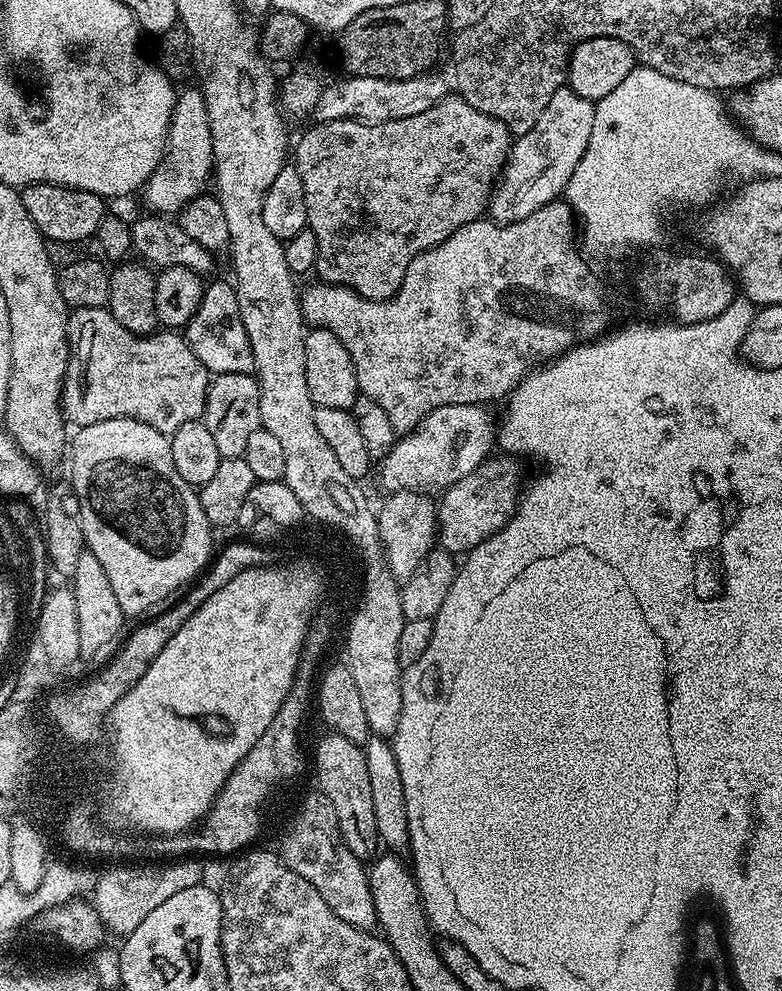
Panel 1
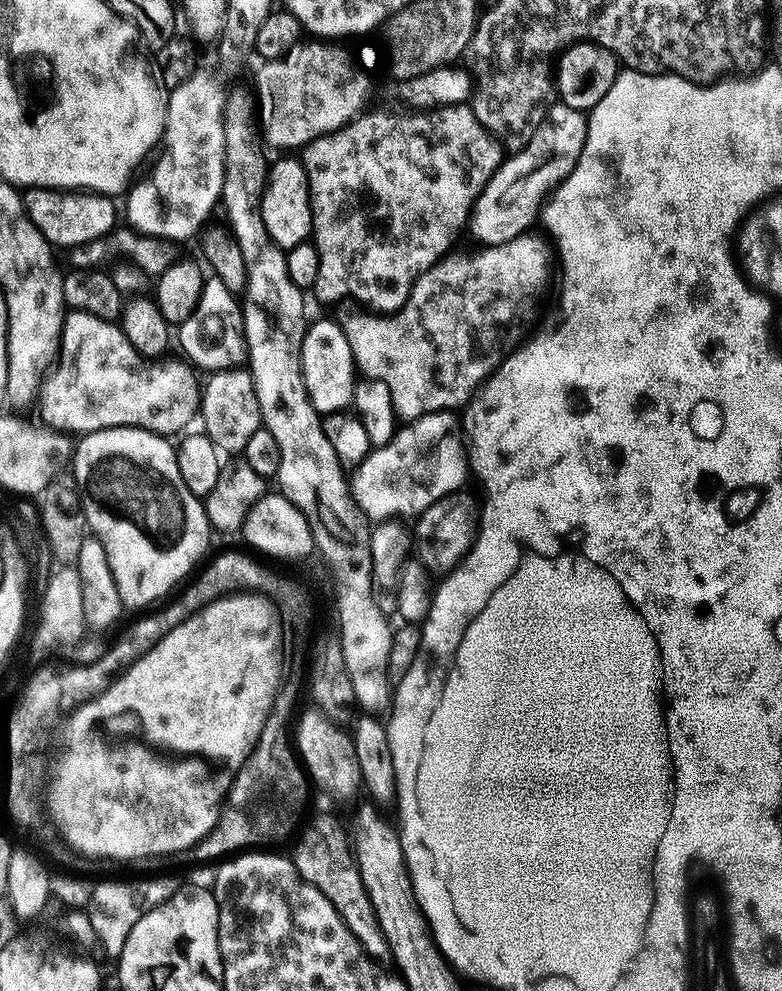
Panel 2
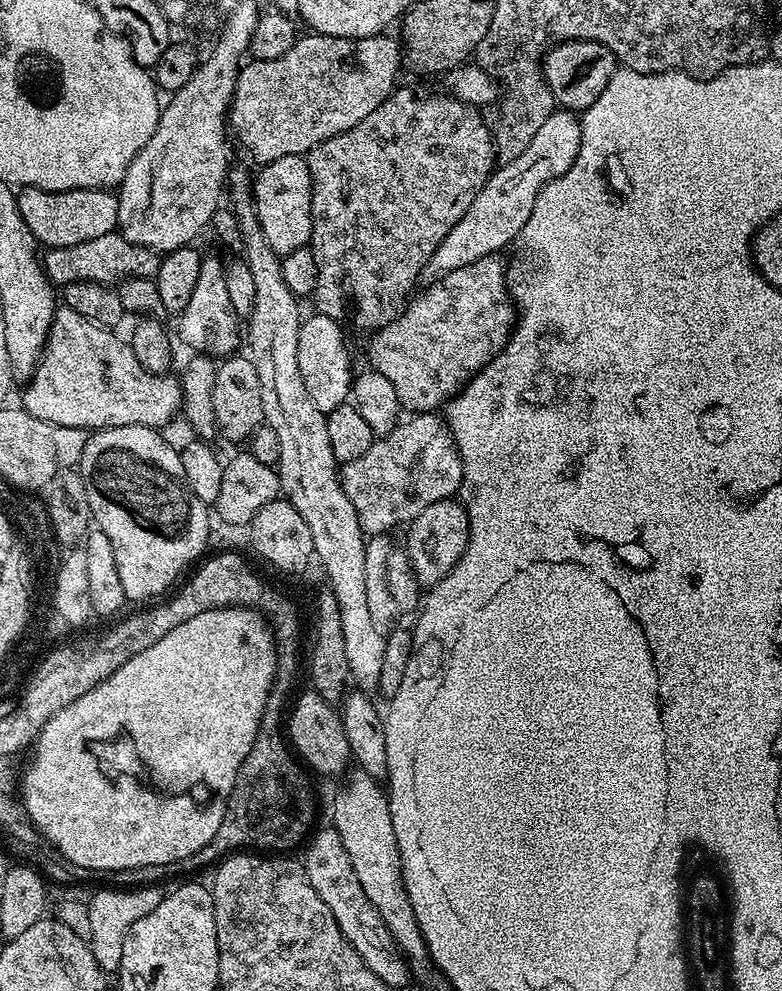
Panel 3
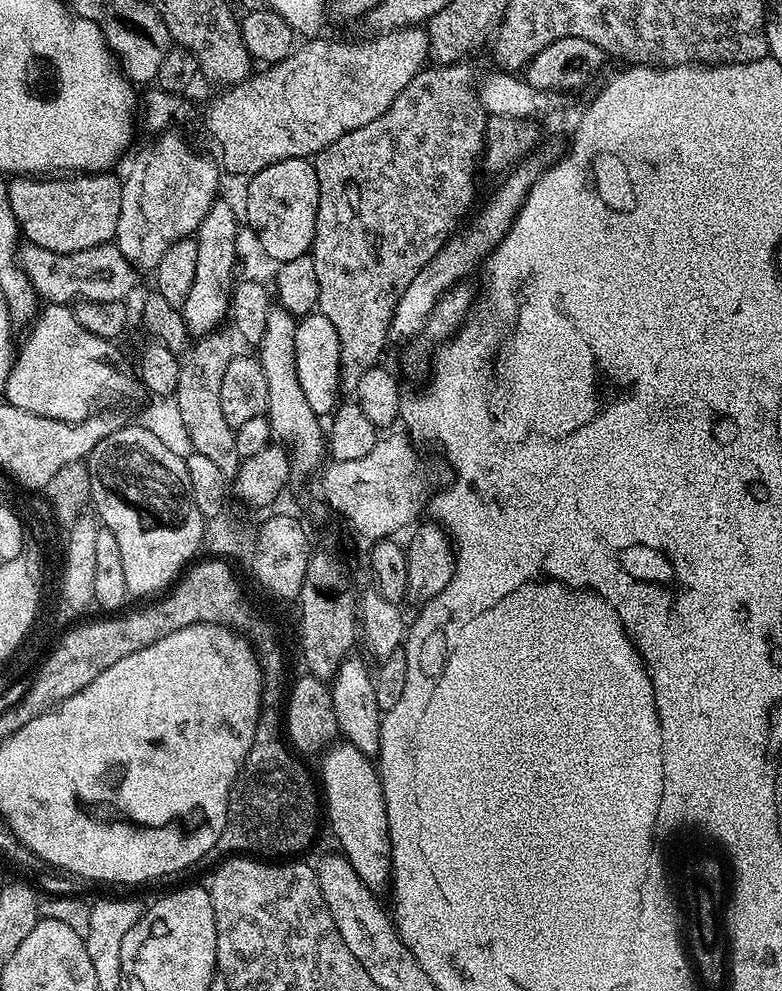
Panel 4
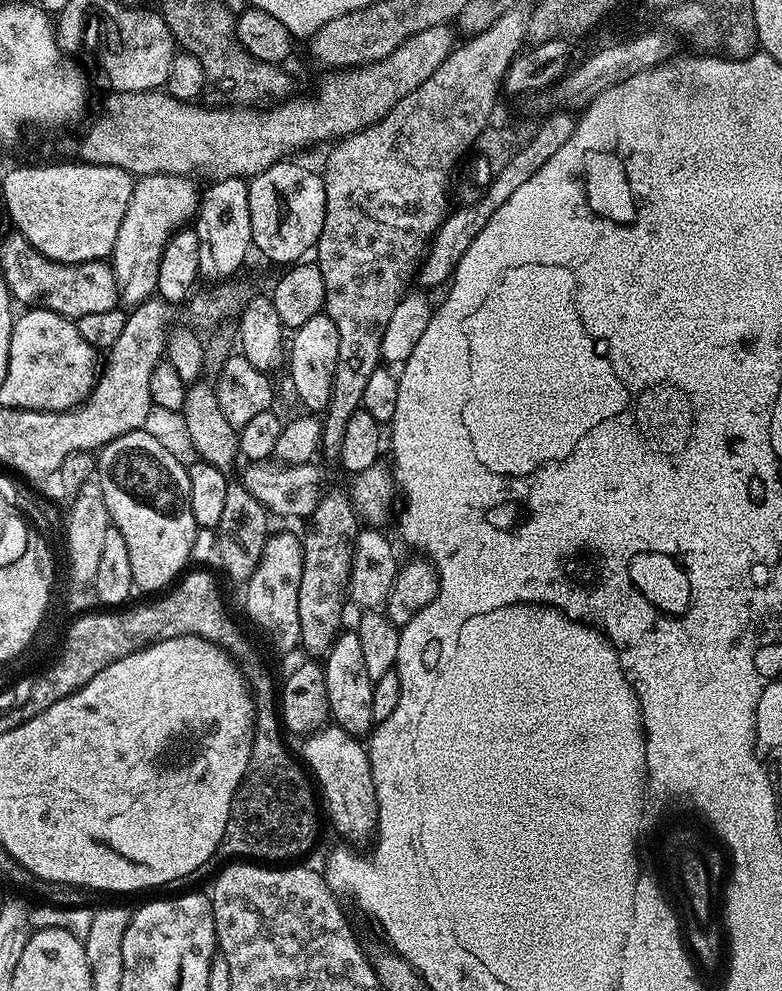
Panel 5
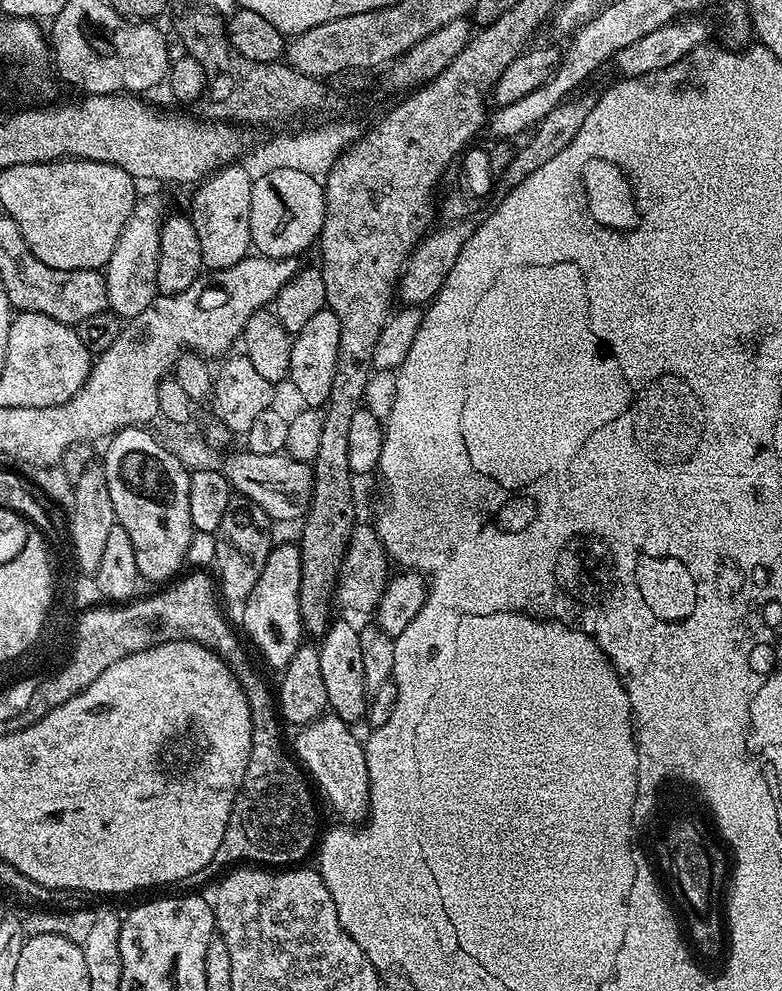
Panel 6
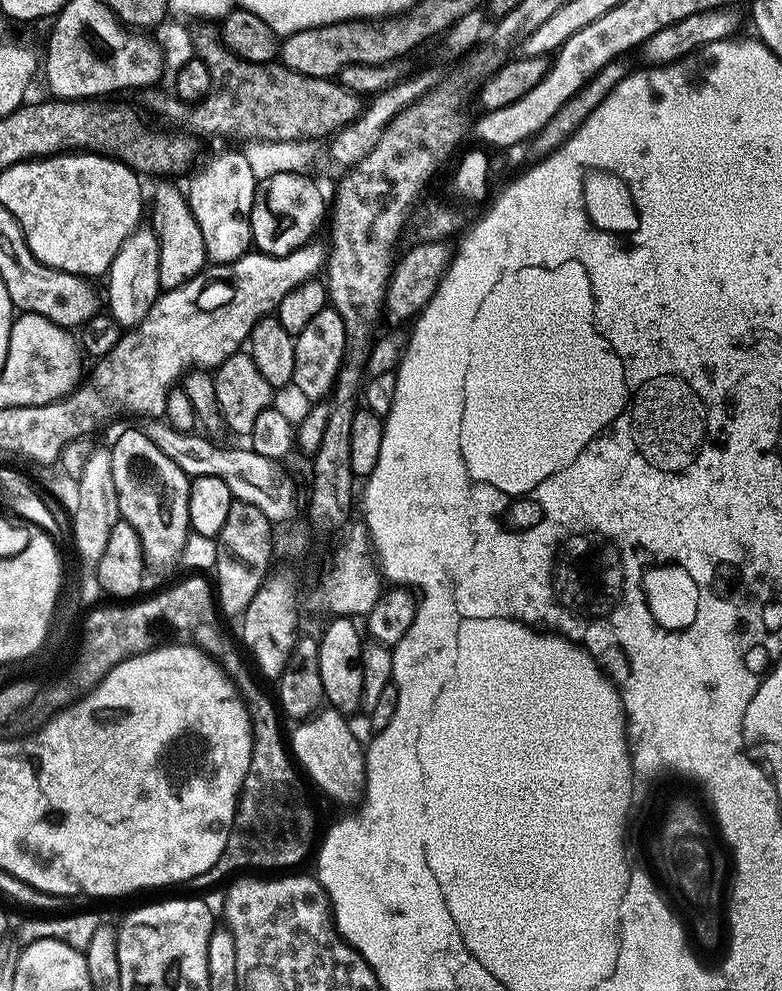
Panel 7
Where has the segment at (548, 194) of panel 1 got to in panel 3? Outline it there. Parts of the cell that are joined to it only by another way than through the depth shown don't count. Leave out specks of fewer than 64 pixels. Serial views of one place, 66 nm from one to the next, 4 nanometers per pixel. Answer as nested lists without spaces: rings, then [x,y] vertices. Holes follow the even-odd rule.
[[[557,110],[542,124],[530,145],[514,160],[495,169],[471,208],[455,224],[450,234],[439,244],[421,272],[426,282],[440,280],[450,270],[472,265],[483,257],[495,255],[512,240],[519,239],[520,232],[533,213],[537,194],[550,181],[556,180],[573,165],[581,144],[579,117],[570,110]]]

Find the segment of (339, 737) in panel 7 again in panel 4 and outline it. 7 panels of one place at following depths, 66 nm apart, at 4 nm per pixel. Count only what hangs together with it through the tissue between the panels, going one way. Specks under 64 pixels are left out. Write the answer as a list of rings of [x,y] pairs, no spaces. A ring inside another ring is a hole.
[[[347,742],[333,743],[323,753],[322,759],[324,761],[320,764],[320,776],[324,779],[322,800],[326,805],[326,824],[328,820],[333,834],[340,839],[339,851],[348,859],[350,866],[354,866],[358,878],[362,878],[364,885],[372,892],[383,893],[383,888],[385,891],[389,887],[392,878],[392,843],[388,837],[388,815],[377,765],[369,756],[362,754],[362,750]]]

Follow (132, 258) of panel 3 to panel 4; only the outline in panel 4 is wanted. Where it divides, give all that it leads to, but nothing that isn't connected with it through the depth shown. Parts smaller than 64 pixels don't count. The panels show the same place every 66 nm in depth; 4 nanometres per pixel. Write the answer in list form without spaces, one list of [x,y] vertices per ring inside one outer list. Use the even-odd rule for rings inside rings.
[[[114,242],[90,246],[77,252],[55,252],[37,244],[21,243],[20,269],[30,278],[37,296],[48,304],[72,306],[77,301],[118,303],[127,301],[137,287],[137,269]]]

